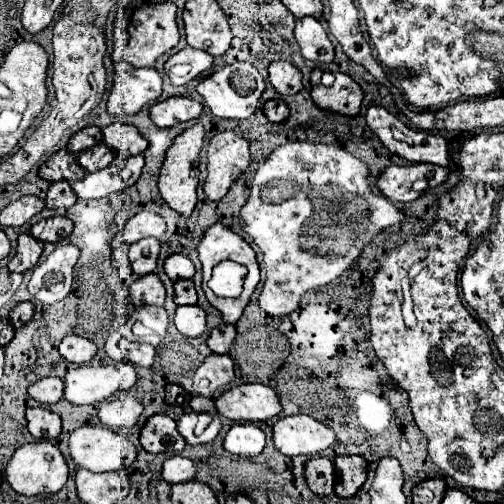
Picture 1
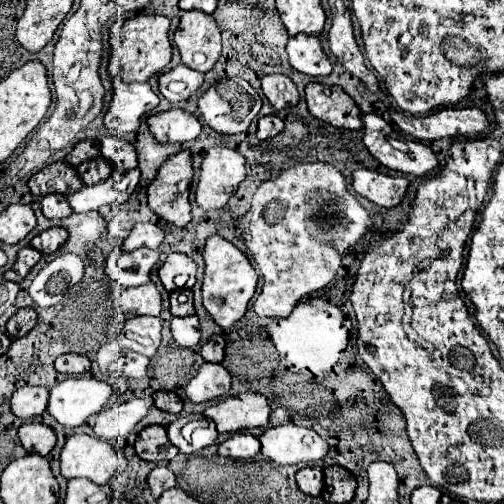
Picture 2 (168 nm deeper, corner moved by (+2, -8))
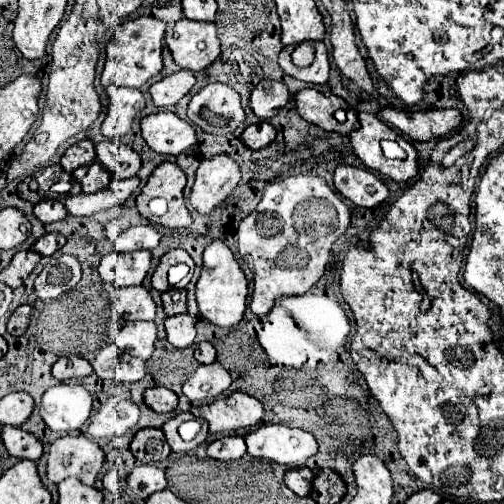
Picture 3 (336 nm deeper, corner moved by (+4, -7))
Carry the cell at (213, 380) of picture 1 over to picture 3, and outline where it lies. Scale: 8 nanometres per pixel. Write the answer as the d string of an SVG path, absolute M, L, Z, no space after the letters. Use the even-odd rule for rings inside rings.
M221 363L199 365L191 379L185 381L183 393L191 401L213 401L231 387L231 375L223 369Z

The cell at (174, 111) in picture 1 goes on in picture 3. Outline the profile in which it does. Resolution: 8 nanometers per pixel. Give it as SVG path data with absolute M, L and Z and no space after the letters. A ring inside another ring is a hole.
M159 111L141 119L141 135L145 143L163 155L179 155L197 143L195 129L171 111Z

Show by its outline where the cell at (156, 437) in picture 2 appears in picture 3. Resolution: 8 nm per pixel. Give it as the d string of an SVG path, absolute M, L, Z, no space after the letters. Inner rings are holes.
M141 429L131 441L131 453L141 463L159 463L169 455L169 445L161 429Z

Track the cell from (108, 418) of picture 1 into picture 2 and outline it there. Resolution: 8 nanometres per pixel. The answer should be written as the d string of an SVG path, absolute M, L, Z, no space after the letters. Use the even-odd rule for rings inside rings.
M127 400L119 402L111 408L105 408L97 414L93 432L101 440L111 440L111 438L127 438L129 432L135 428L135 424L147 414L147 402L145 400Z

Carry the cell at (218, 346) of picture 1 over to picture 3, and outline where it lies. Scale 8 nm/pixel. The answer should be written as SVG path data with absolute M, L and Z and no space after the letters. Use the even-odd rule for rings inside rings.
M199 343L195 347L195 359L199 363L215 363L215 347L211 343Z

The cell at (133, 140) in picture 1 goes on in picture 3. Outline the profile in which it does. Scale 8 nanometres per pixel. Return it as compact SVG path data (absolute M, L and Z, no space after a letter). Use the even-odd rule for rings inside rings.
M105 139L95 145L95 153L97 153L99 163L105 165L105 169L117 179L135 177L141 167L139 155L129 145L119 143L119 141Z

